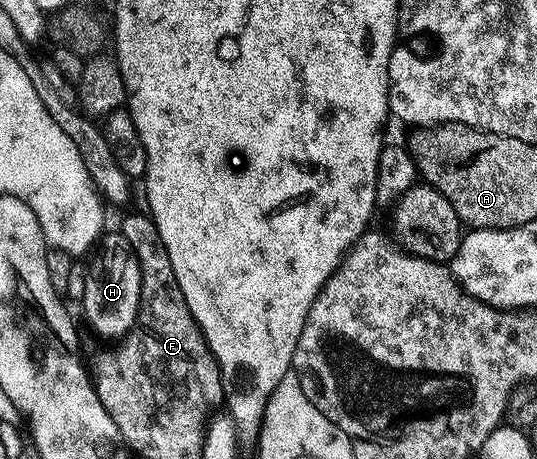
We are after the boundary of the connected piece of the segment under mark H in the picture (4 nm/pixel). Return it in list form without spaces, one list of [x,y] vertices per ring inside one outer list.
[[[119,231],[104,232],[94,253],[95,258],[86,262],[85,295],[81,302],[83,317],[97,336],[122,339],[134,327],[139,314],[139,296],[143,278],[139,270],[139,260],[136,259],[131,244]]]

